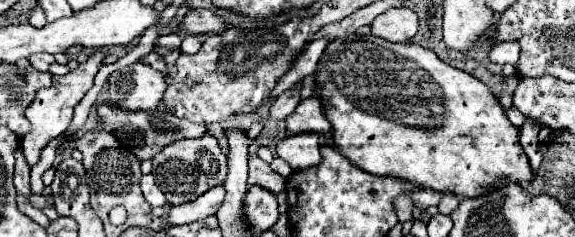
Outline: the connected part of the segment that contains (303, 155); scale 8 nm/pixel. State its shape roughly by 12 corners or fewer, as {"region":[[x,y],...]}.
{"region":[[317,133],[289,135],[275,145],[291,169],[319,165]]}

